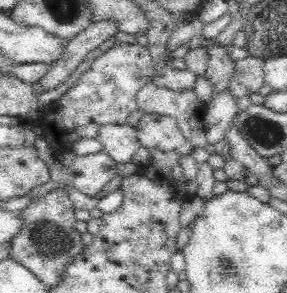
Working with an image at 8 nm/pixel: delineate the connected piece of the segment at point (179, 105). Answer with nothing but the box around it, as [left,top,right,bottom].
[136,83,207,148]

